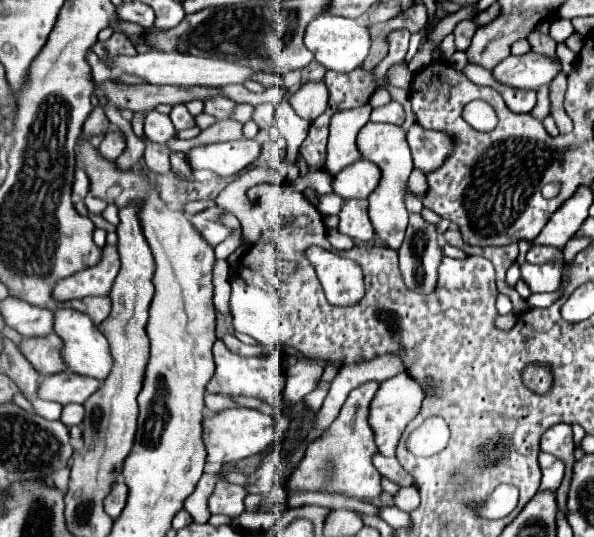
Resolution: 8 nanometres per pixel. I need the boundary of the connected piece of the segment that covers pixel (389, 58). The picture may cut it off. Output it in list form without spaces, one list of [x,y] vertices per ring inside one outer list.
[[[406,30],[392,31],[387,39],[389,42],[389,51],[387,56],[374,68],[375,82],[378,83],[382,79],[392,65],[402,63],[408,51],[408,39],[411,33]]]

